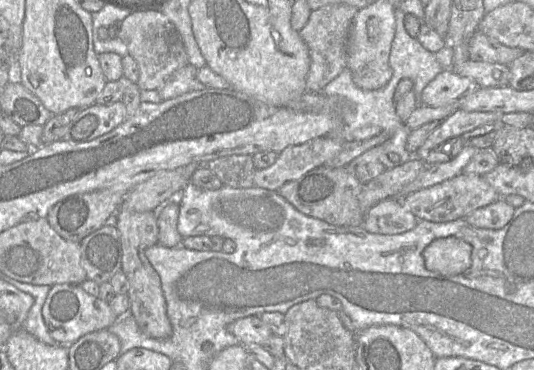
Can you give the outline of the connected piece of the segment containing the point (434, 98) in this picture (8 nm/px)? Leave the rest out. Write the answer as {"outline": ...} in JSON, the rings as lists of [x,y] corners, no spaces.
{"outline":[[[443,69],[422,91],[420,103],[431,107],[458,101],[473,87],[473,81],[459,76],[451,69]]]}

